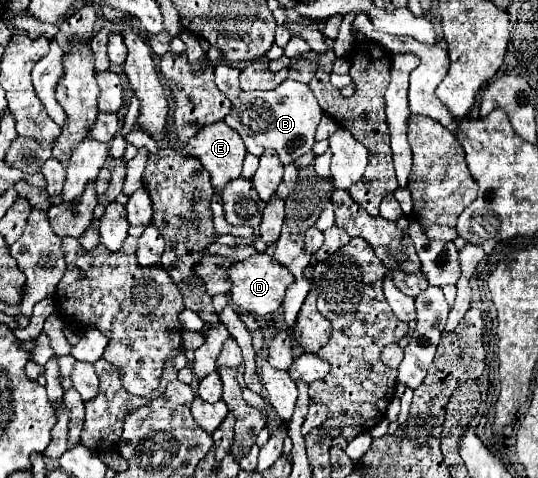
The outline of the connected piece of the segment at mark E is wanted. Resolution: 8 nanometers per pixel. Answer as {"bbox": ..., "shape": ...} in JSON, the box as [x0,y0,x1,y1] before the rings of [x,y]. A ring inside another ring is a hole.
{"bbox":[185,121,245,189],"shape":[[[223,121],[205,125],[185,147],[187,155],[193,155],[209,171],[215,189],[223,189],[229,181],[241,175],[245,145],[241,135]]]}

